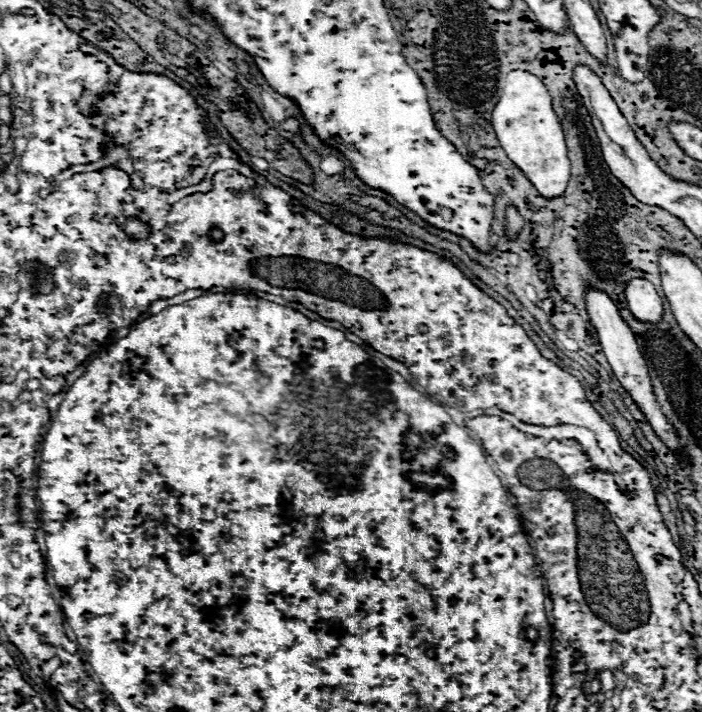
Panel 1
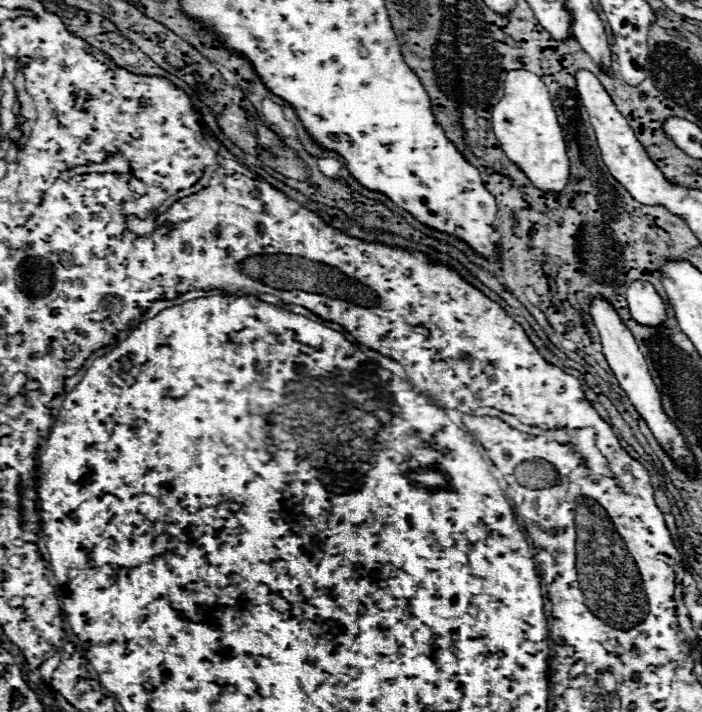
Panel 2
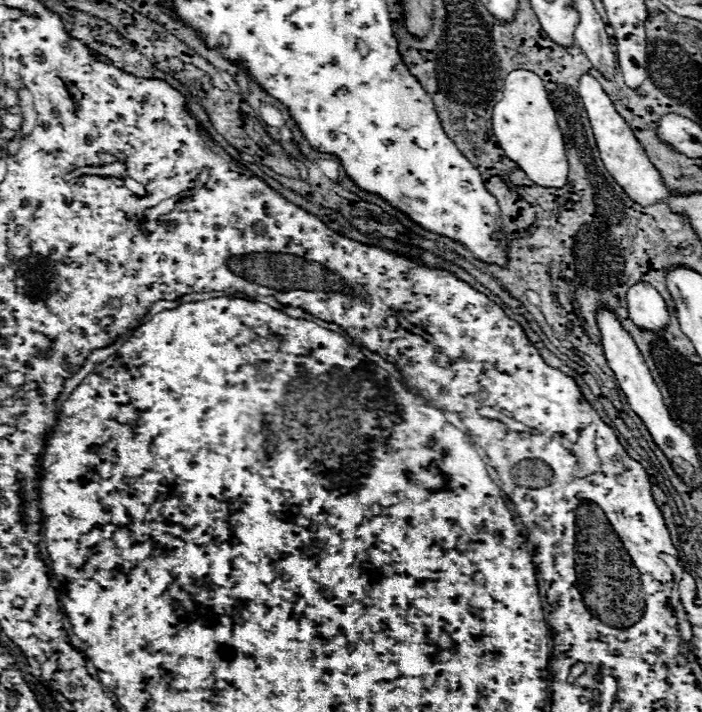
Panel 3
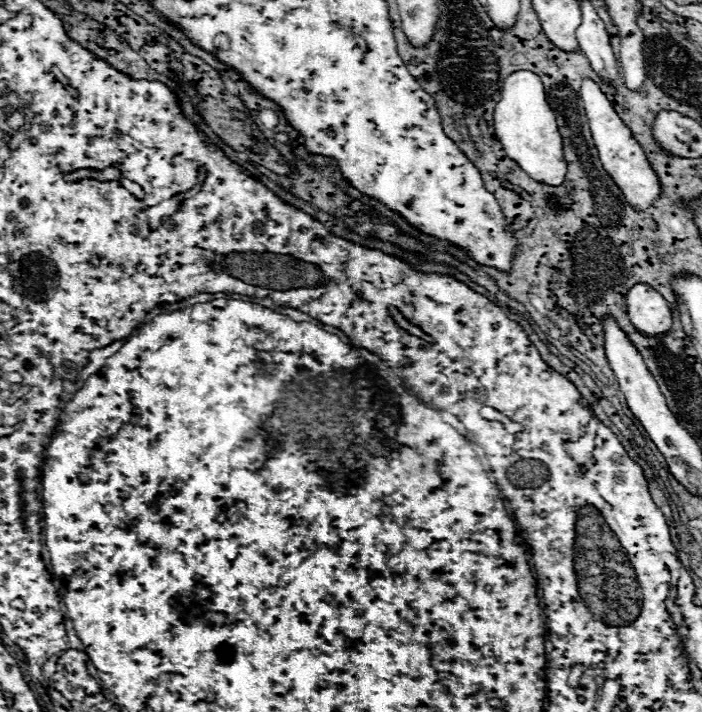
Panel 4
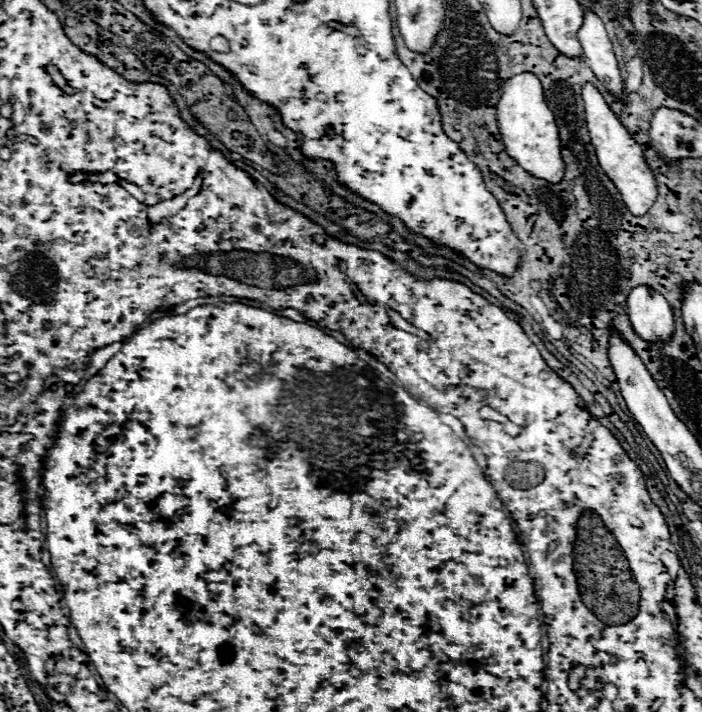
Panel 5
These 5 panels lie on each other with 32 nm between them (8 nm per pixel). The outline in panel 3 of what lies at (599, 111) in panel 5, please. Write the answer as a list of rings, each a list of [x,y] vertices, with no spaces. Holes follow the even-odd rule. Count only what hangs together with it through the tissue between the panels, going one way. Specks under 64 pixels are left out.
[[[588,74],[582,76],[580,78],[580,86],[578,86],[578,94],[580,94],[582,102],[584,102],[586,112],[588,112],[588,120],[590,120],[594,138],[596,138],[596,146],[600,150],[600,158],[602,158],[606,170],[610,172],[610,176],[614,176],[614,180],[618,180],[618,184],[622,186],[626,196],[630,196],[630,200],[634,200],[640,206],[650,206],[650,204],[656,204],[658,200],[668,198],[668,192],[666,192],[666,188],[662,184],[662,178],[660,178],[658,170],[648,160],[644,148],[634,138],[630,126],[616,112],[612,100],[602,90],[598,80],[594,80]]]

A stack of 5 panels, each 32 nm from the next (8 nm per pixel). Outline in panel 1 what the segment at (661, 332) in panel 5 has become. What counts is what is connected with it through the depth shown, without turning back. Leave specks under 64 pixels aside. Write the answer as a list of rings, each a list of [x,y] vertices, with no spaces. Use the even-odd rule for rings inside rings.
[[[640,278],[632,280],[626,286],[626,300],[636,320],[650,322],[650,324],[656,324],[658,320],[662,320],[662,314],[664,314],[662,298],[654,290],[654,284],[650,284],[648,280],[640,280]]]

